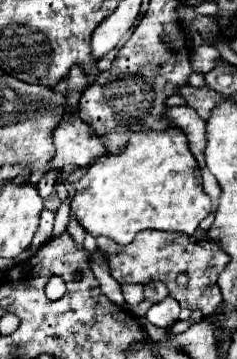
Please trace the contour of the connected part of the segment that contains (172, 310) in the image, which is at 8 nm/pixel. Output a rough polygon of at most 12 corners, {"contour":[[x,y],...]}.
{"contour":[[173,297],[155,303],[147,321],[169,329],[179,321],[179,305]]}

